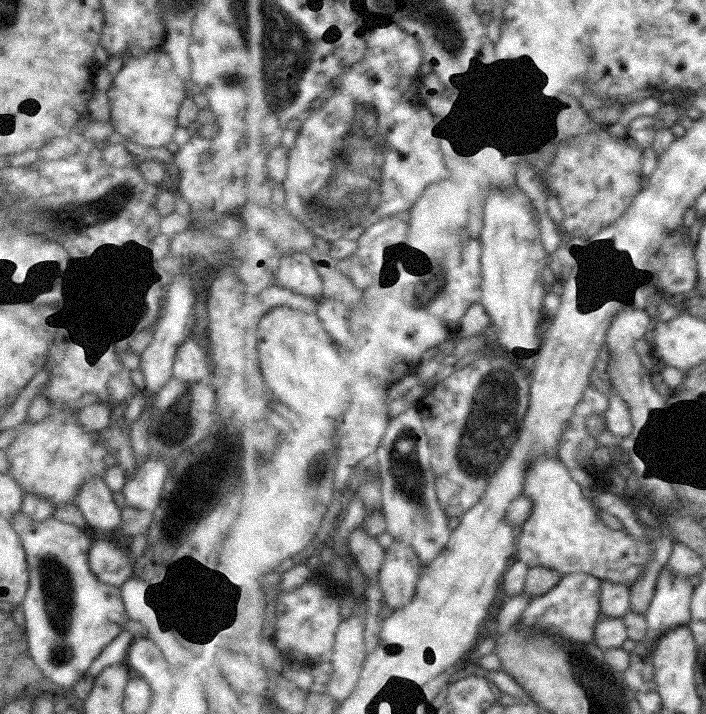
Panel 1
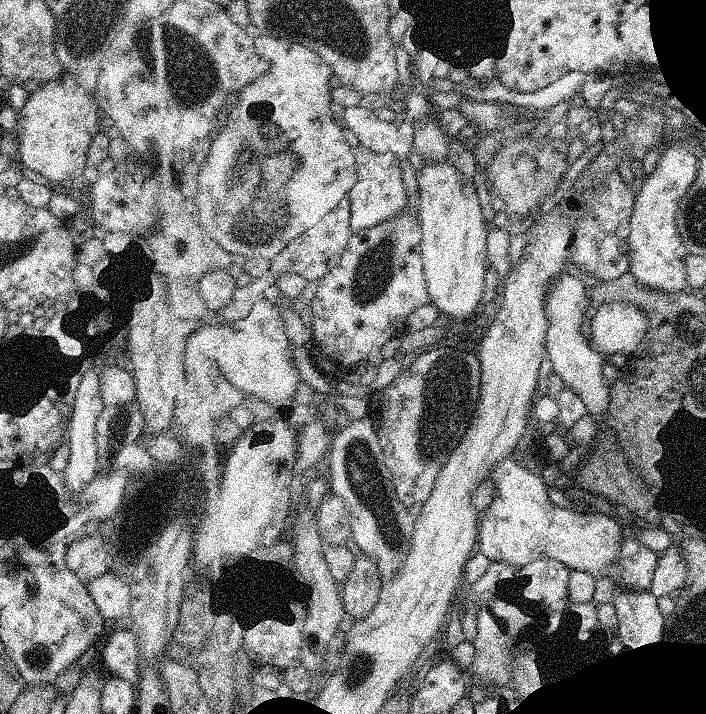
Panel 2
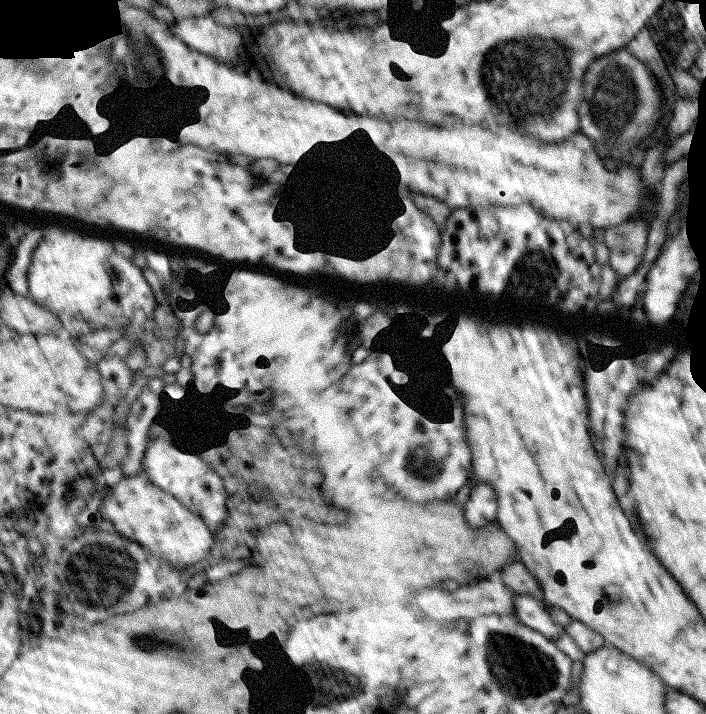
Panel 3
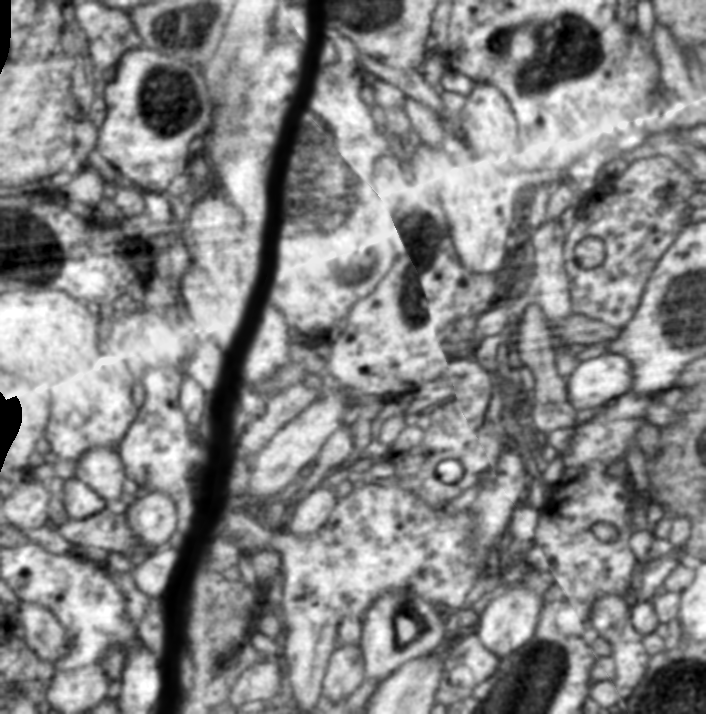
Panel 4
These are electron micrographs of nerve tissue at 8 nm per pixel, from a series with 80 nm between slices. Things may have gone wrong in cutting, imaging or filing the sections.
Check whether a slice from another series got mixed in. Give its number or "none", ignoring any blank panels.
3

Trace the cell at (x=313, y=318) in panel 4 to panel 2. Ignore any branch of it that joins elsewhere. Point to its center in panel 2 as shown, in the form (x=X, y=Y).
(x=318, y=249)

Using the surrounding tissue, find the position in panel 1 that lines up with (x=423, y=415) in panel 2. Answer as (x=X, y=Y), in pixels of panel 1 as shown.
(x=473, y=420)

